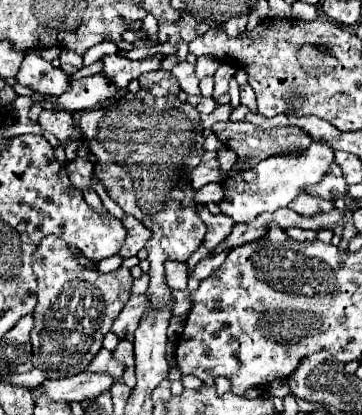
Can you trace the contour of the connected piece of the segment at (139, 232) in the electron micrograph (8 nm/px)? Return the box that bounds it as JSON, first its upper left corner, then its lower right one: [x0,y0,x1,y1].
[120,215,150,257]

